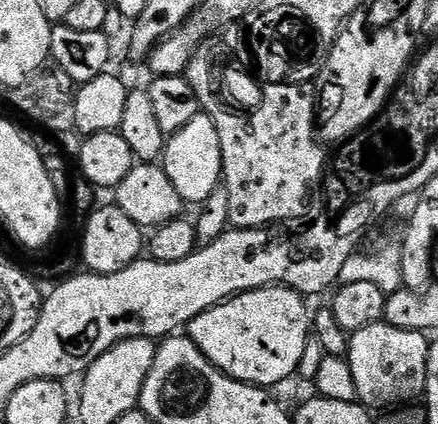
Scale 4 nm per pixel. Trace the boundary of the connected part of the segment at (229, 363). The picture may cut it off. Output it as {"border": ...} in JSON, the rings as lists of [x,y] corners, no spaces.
{"border":[[[262,286],[260,290],[246,290],[201,312],[201,316],[189,323],[189,337],[210,362],[230,378],[251,386],[272,388],[278,382],[285,381],[302,364],[307,354],[307,338],[309,342],[313,334],[313,318],[309,310],[307,314],[307,306],[303,302],[306,302],[304,295],[287,286]]]}

